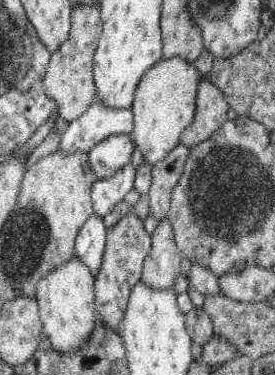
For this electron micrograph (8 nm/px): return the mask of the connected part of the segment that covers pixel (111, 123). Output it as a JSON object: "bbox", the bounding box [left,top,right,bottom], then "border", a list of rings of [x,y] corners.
{"bbox":[59,98,134,152],"border":[[[96,98],[62,133],[59,149],[88,152],[106,137],[131,133],[134,127],[132,108],[114,107]]]}

